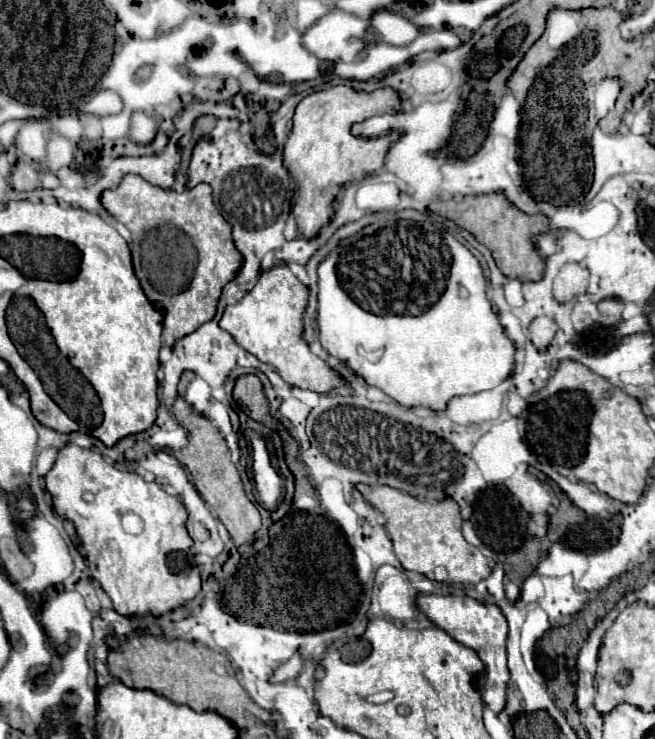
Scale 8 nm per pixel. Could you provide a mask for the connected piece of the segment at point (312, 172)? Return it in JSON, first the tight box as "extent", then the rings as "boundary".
{"extent":[284,85,398,239],"boundary":[[[346,85],[330,87],[306,95],[294,113],[294,127],[284,143],[284,167],[288,169],[292,181],[296,183],[296,197],[292,205],[292,215],[296,219],[298,233],[306,239],[312,239],[320,233],[324,225],[330,223],[334,215],[334,199],[340,189],[364,175],[382,169],[384,157],[390,145],[398,139],[398,133],[392,131],[380,139],[362,139],[350,133],[350,125],[364,121],[372,115],[396,113],[398,95],[392,89],[376,89],[374,93],[360,93]]]}

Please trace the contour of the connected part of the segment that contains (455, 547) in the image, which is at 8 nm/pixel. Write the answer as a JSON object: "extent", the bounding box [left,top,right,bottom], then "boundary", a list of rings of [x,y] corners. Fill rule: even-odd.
{"extent":[358,487,492,583],"boundary":[[[364,487],[358,491],[388,519],[386,527],[394,543],[394,553],[402,567],[408,571],[418,571],[428,579],[445,583],[472,583],[486,579],[492,573],[492,563],[462,537],[462,517],[460,507],[452,499],[440,503],[428,503],[396,491],[392,487]]]}

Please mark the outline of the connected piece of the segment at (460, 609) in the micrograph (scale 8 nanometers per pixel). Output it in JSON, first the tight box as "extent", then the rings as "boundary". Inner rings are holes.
{"extent":[418,595,510,713],"boundary":[[[418,595],[420,611],[448,635],[452,635],[458,643],[474,649],[486,665],[486,671],[480,679],[482,683],[482,699],[494,711],[500,713],[506,707],[506,685],[510,681],[510,671],[506,665],[506,637],[508,623],[500,607],[480,603],[472,597],[456,595]]]}

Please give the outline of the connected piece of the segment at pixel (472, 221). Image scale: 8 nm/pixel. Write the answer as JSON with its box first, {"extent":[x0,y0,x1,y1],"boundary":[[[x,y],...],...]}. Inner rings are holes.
{"extent":[434,193,550,281],"boundary":[[[488,193],[488,195],[476,195],[476,197],[464,197],[462,201],[438,201],[434,203],[434,211],[458,221],[462,229],[472,233],[478,243],[490,249],[490,253],[496,259],[498,269],[510,277],[520,281],[540,281],[544,275],[544,261],[538,255],[534,247],[534,237],[538,233],[546,233],[550,229],[548,219],[542,215],[526,215],[518,211],[516,207],[508,205],[502,193]]]}

